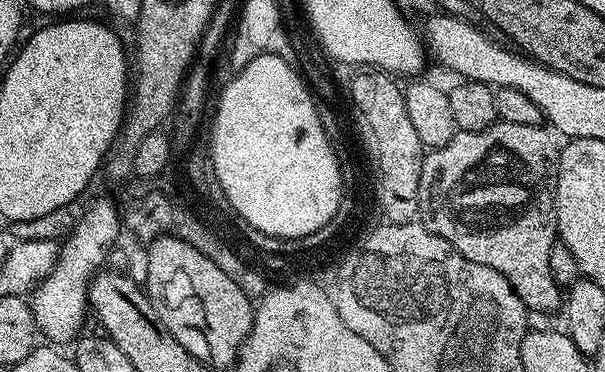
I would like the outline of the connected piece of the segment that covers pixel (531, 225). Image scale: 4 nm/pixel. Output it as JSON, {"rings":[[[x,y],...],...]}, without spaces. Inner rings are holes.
{"rings":[[[502,120],[483,131],[459,131],[442,149],[426,152],[423,175],[419,179],[419,217],[425,228],[447,239],[447,243],[451,243],[459,255],[471,259],[471,263],[483,263],[499,271],[533,315],[553,313],[556,309],[558,312],[563,305],[562,286],[552,277],[550,268],[551,247],[559,239],[557,212],[553,206],[559,145],[553,142],[552,136],[554,134],[541,125]]]}

